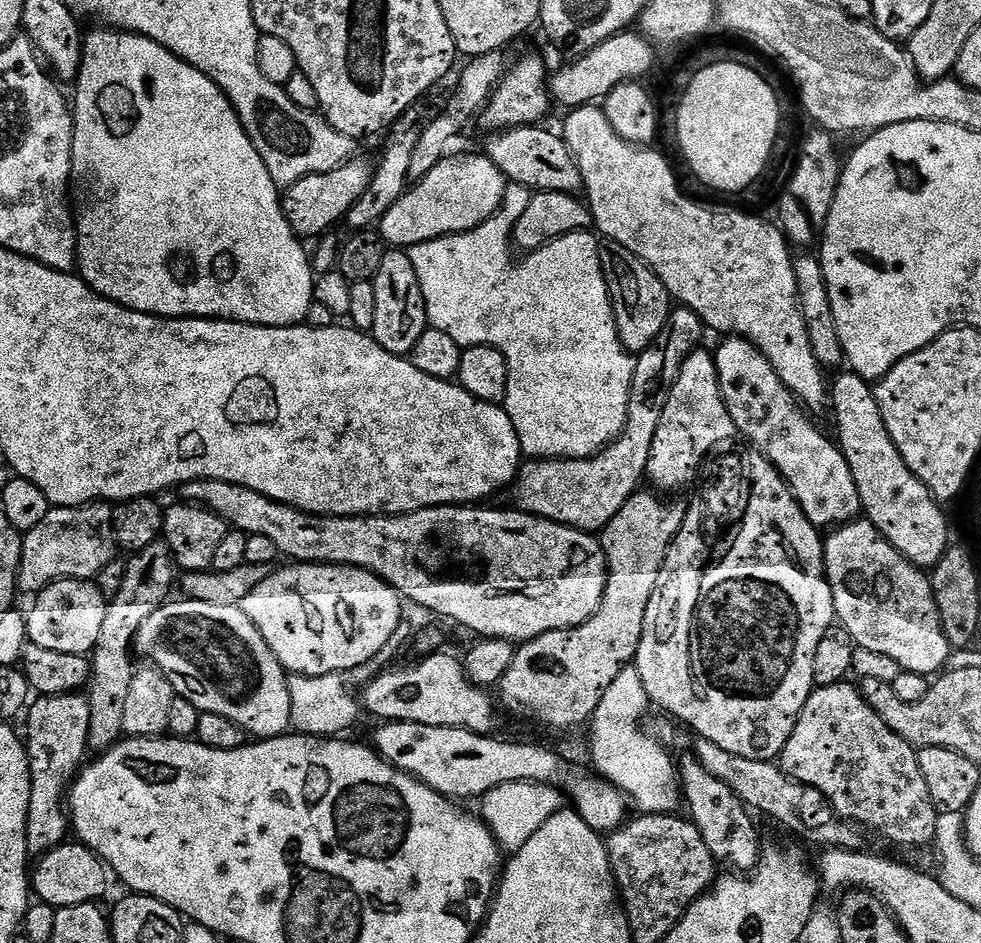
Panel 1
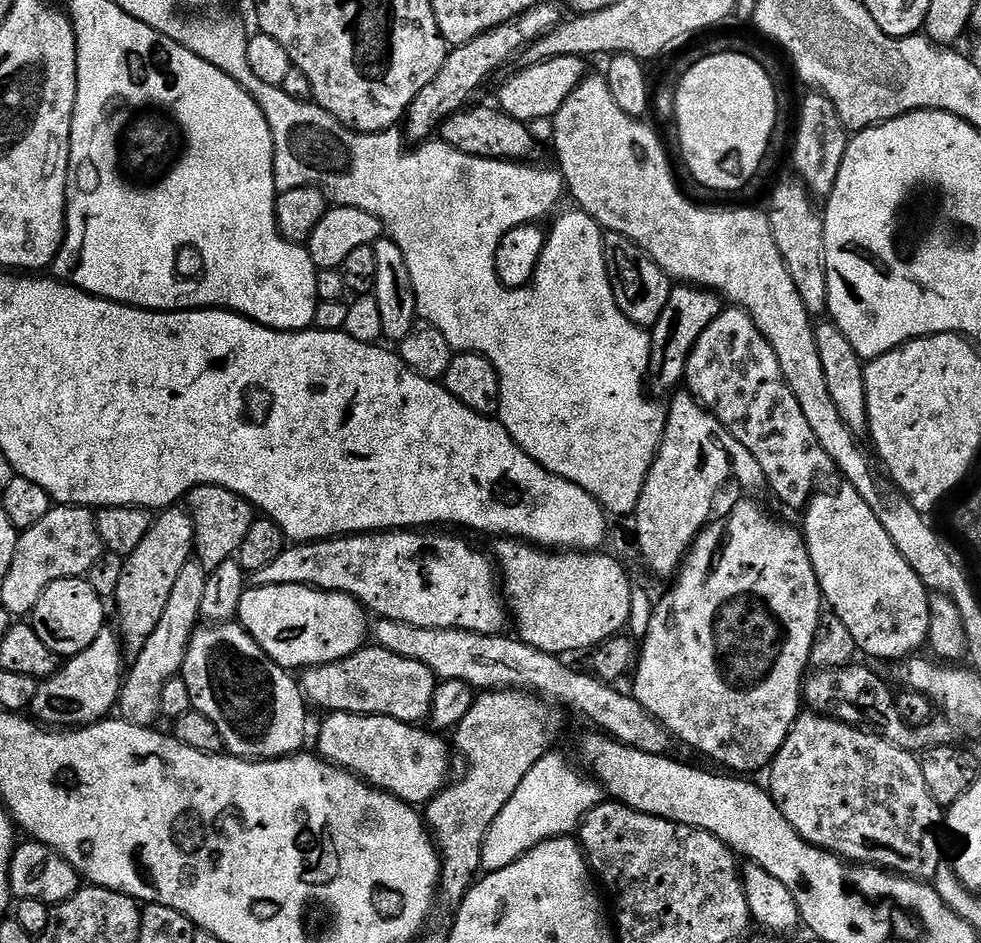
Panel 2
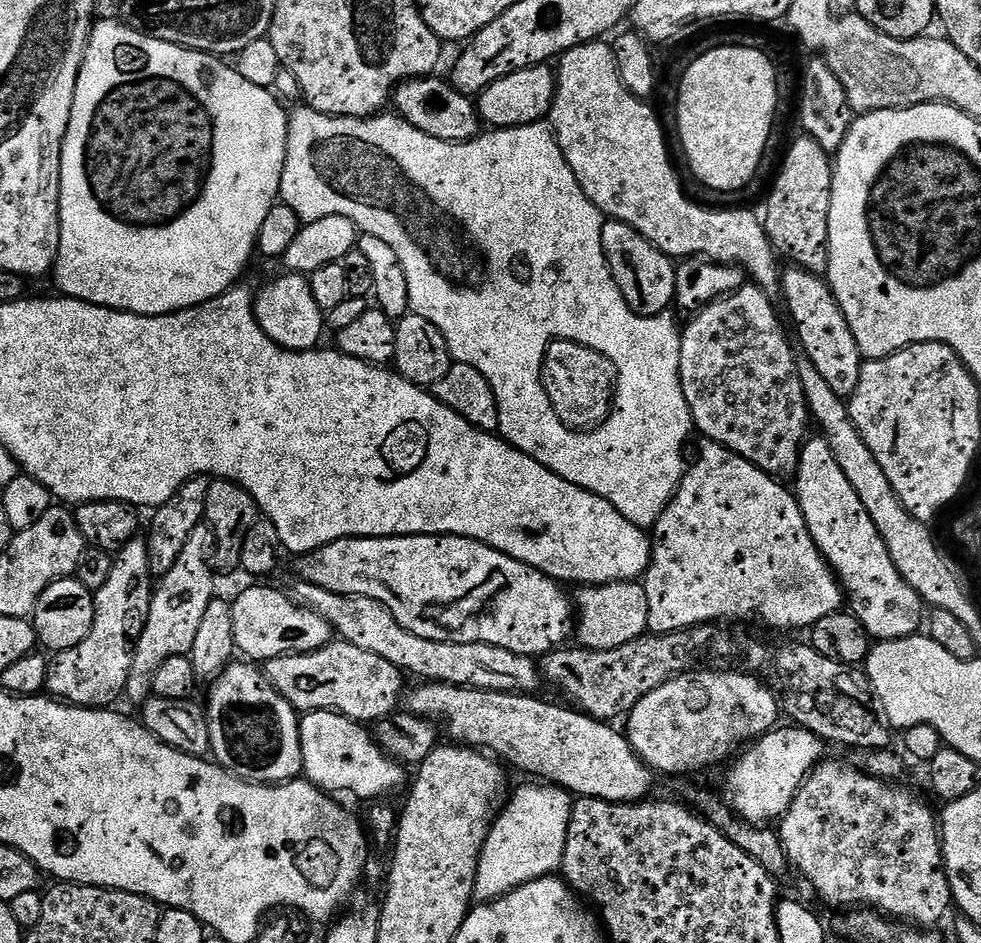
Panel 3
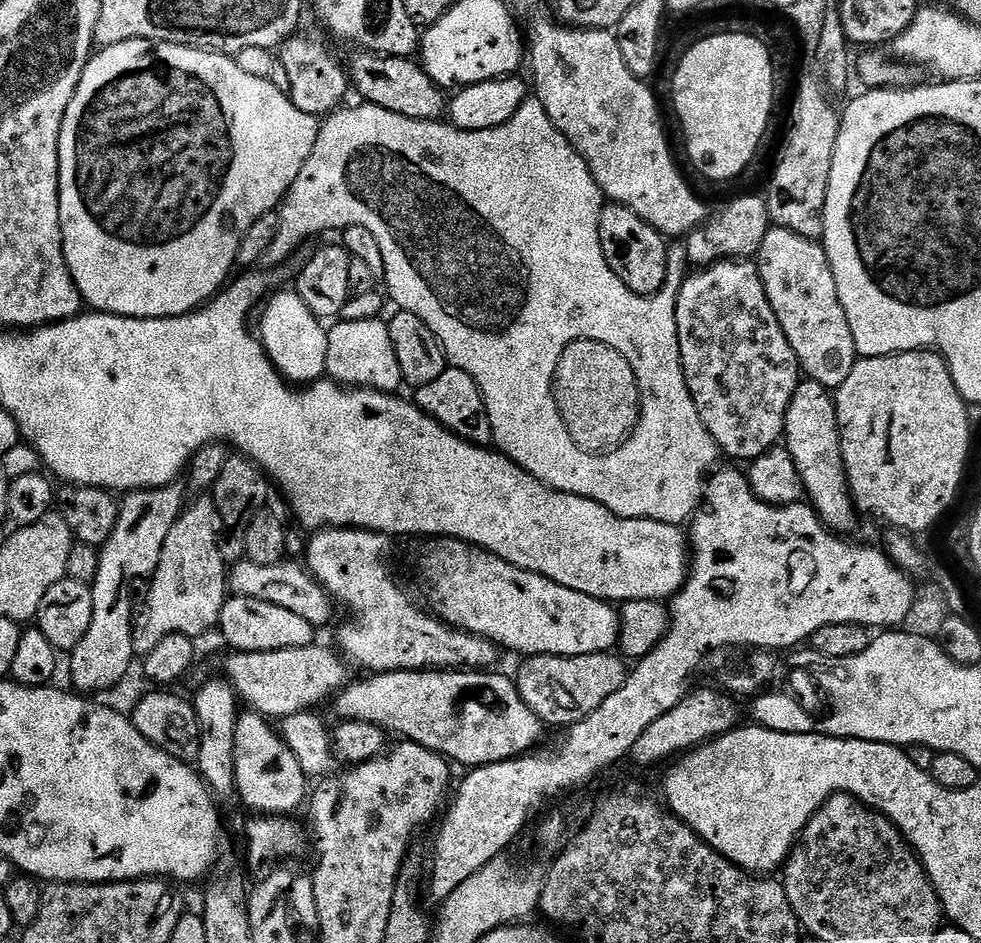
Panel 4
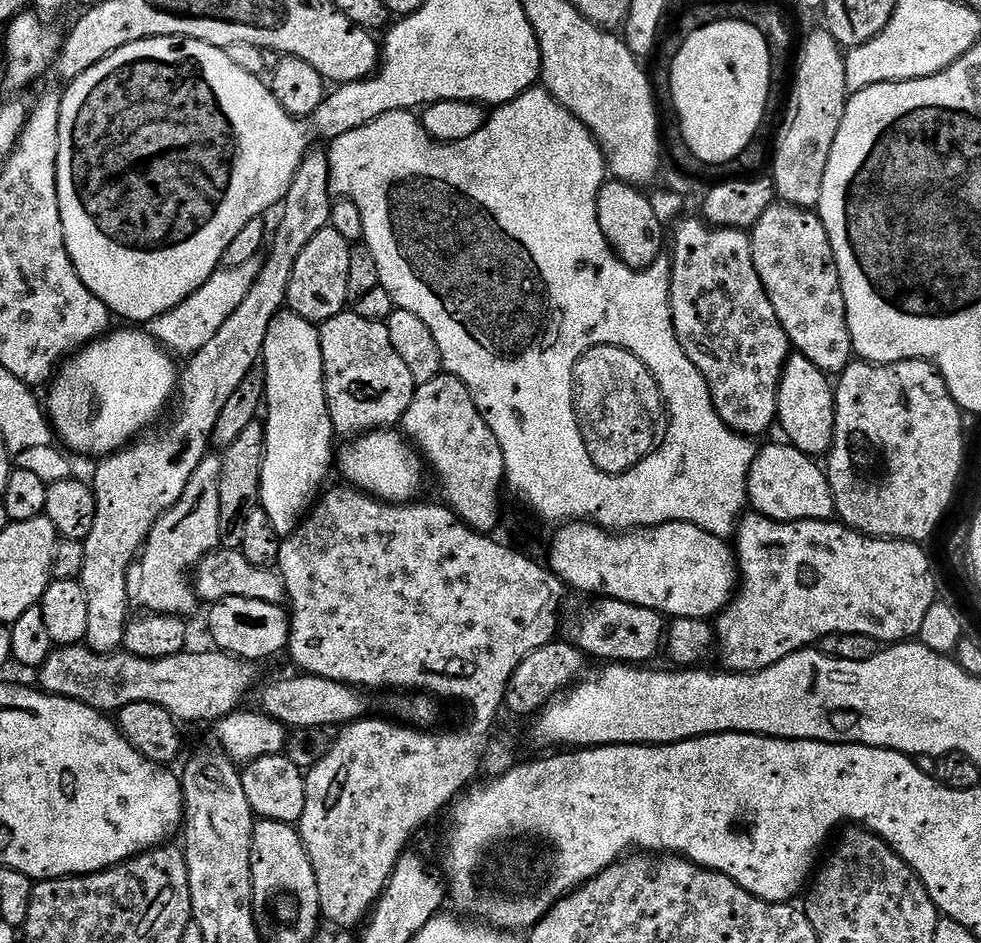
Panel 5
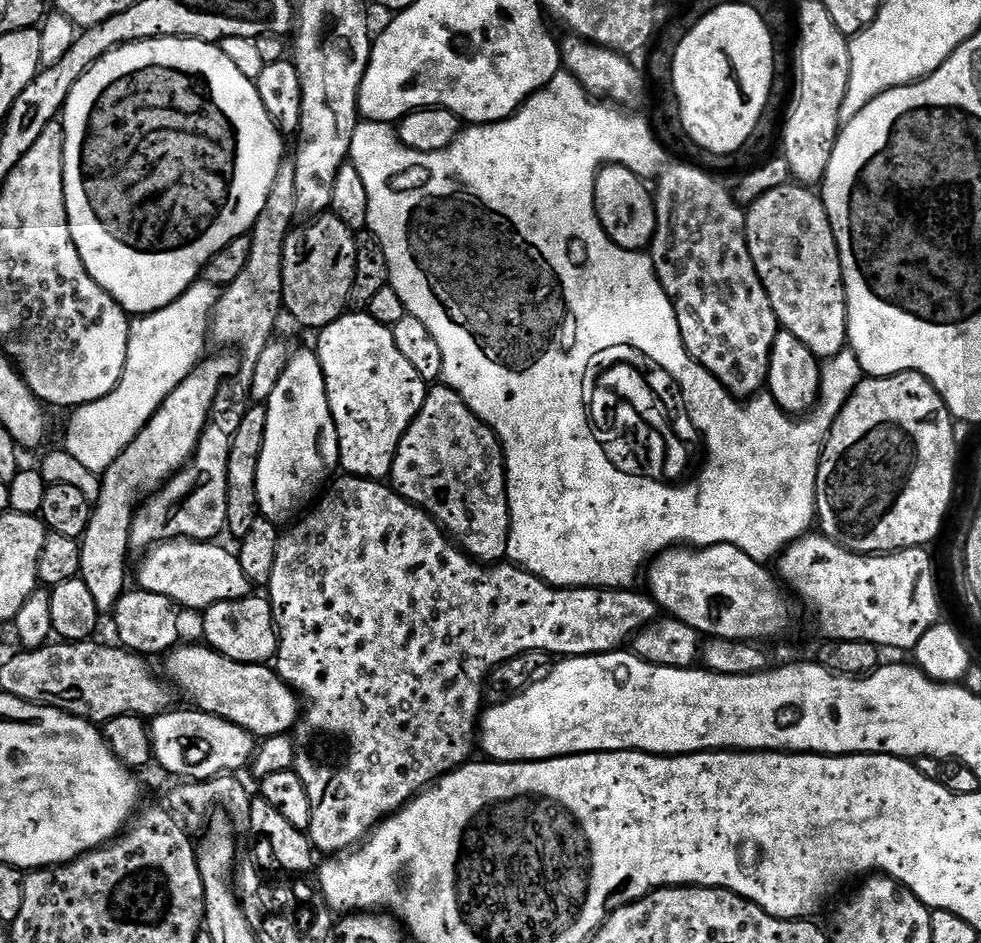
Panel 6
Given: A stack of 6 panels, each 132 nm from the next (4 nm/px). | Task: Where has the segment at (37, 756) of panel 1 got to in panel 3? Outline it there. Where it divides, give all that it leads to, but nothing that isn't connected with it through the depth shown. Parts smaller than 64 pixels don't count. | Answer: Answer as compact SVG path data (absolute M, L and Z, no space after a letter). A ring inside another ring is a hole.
M147 539L131 540L121 552L115 553L110 570L110 579L106 586L94 594L96 609L94 610L94 626L90 626L90 634L65 652L55 653L48 662L47 695L65 703L74 704L78 708L111 709L116 699L124 696L126 678L130 678L130 662L136 649L138 638L144 629L146 618L150 614L150 602L154 591L154 577L150 570Z

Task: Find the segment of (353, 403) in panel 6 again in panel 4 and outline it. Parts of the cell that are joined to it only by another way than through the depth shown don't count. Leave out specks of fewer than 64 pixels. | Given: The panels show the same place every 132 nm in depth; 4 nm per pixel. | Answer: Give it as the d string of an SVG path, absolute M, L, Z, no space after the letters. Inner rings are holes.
M383 319L366 322L340 320L327 329L327 334L324 371L337 384L391 393L395 393L396 387L404 384L402 366L398 366L398 354L394 354L394 342L390 342L390 330Z

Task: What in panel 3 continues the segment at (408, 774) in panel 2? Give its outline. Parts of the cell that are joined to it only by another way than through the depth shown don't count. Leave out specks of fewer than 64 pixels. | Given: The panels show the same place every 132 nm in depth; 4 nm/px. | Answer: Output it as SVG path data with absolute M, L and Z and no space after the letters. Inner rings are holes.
M305 712L300 716L300 741L302 742L303 779L322 792L340 794L349 792L360 800L376 800L404 784L405 765L389 756L376 743L359 720L351 720L340 712Z

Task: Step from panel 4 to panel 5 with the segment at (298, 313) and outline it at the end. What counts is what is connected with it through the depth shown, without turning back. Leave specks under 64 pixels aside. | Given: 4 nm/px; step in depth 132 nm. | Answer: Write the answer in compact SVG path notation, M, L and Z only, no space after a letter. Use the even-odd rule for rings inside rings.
M294 311L287 314L275 316L272 320L270 330L266 334L264 351L262 356L262 371L266 377L266 416L268 420L264 424L264 433L266 434L266 446L264 447L264 462L262 464L262 482L260 483L260 507L274 522L274 530L278 530L281 538L292 535L300 527L305 516L315 505L322 489L325 487L324 479L328 476L328 471L334 468L334 448L332 452L332 440L334 441L334 429L332 419L328 413L328 403L326 402L326 390L324 389L324 363L322 362L322 346L320 345L320 329L313 321L302 318Z

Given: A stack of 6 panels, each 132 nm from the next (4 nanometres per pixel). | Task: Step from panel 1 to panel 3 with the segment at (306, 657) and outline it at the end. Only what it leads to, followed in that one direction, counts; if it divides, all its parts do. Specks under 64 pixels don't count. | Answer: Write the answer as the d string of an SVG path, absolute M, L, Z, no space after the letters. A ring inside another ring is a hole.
M248 588L237 600L233 599L231 601L232 613L234 614L234 642L236 643L237 649L239 649L241 653L245 652L245 654L248 655L245 657L251 658L253 661L267 662L273 660L275 656L291 656L297 652L313 652L314 650L324 648L328 644L333 643L334 633L332 627L328 625L326 618L322 618L317 612L312 612L309 608L301 608L299 604L295 604L292 601L291 596L285 594L281 589L280 592L276 588Z

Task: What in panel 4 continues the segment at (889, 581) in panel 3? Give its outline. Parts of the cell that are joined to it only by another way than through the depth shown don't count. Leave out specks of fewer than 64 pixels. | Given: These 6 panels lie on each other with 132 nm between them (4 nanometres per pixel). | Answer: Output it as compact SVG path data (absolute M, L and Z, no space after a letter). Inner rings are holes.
M807 378L801 379L800 385L794 390L790 410L786 410L783 443L792 455L803 491L821 522L837 534L852 534L848 532L855 530L858 513L852 503L848 475L844 472L842 462L836 402L826 386Z

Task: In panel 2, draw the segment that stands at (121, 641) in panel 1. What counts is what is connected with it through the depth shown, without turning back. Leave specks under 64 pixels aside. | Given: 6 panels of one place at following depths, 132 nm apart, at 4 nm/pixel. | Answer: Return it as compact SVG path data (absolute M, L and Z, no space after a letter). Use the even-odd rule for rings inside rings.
M173 506L163 509L153 519L146 538L142 538L142 543L138 545L138 550L124 557L122 578L118 582L114 605L116 604L116 612L120 615L118 635L124 645L125 657L135 658L142 654L146 638L154 634L154 626L158 626L162 619L178 573L182 571L182 566L186 566L193 559L195 542L191 512L183 507Z

